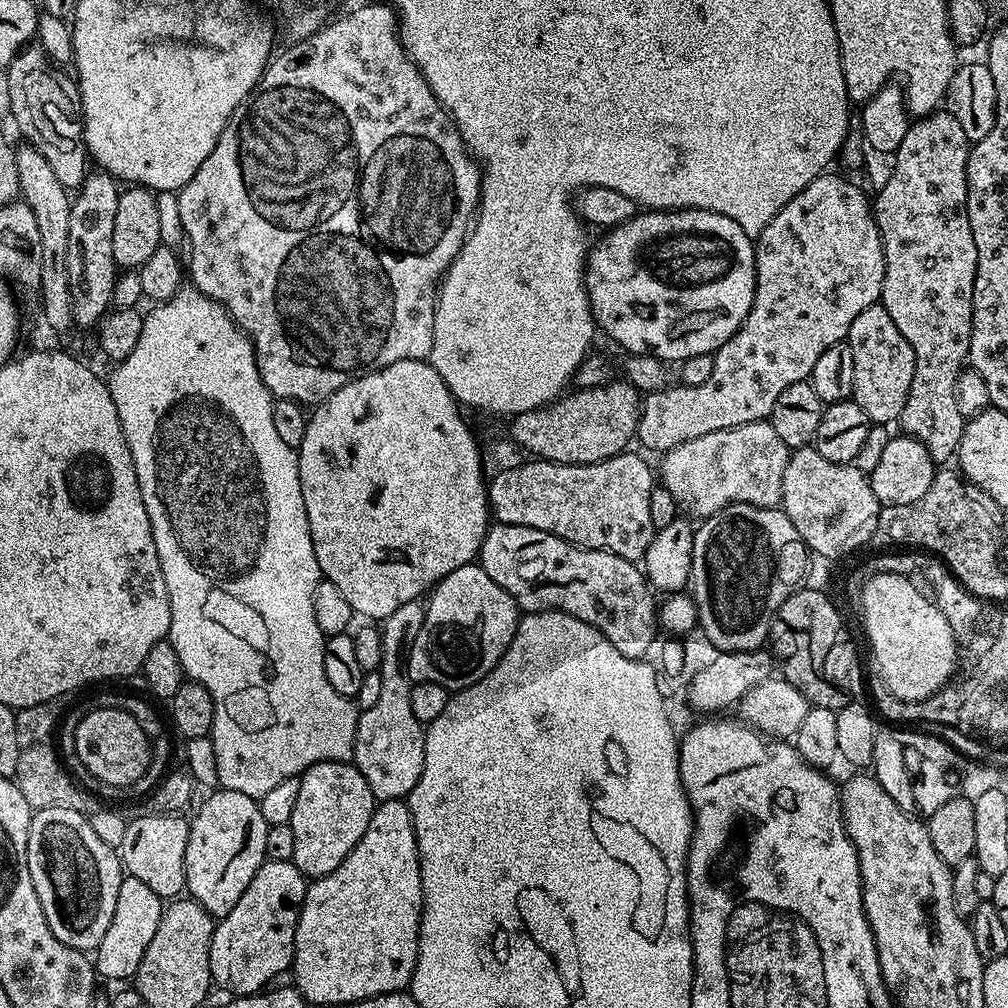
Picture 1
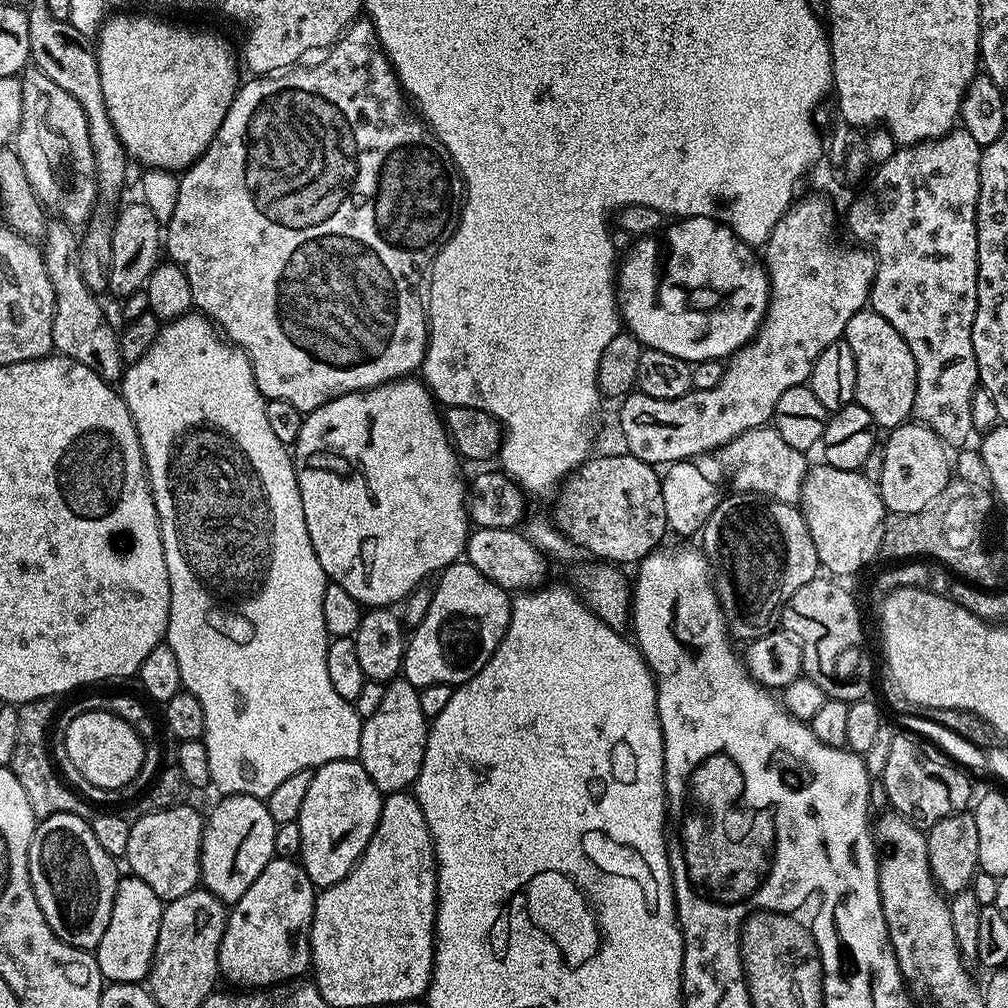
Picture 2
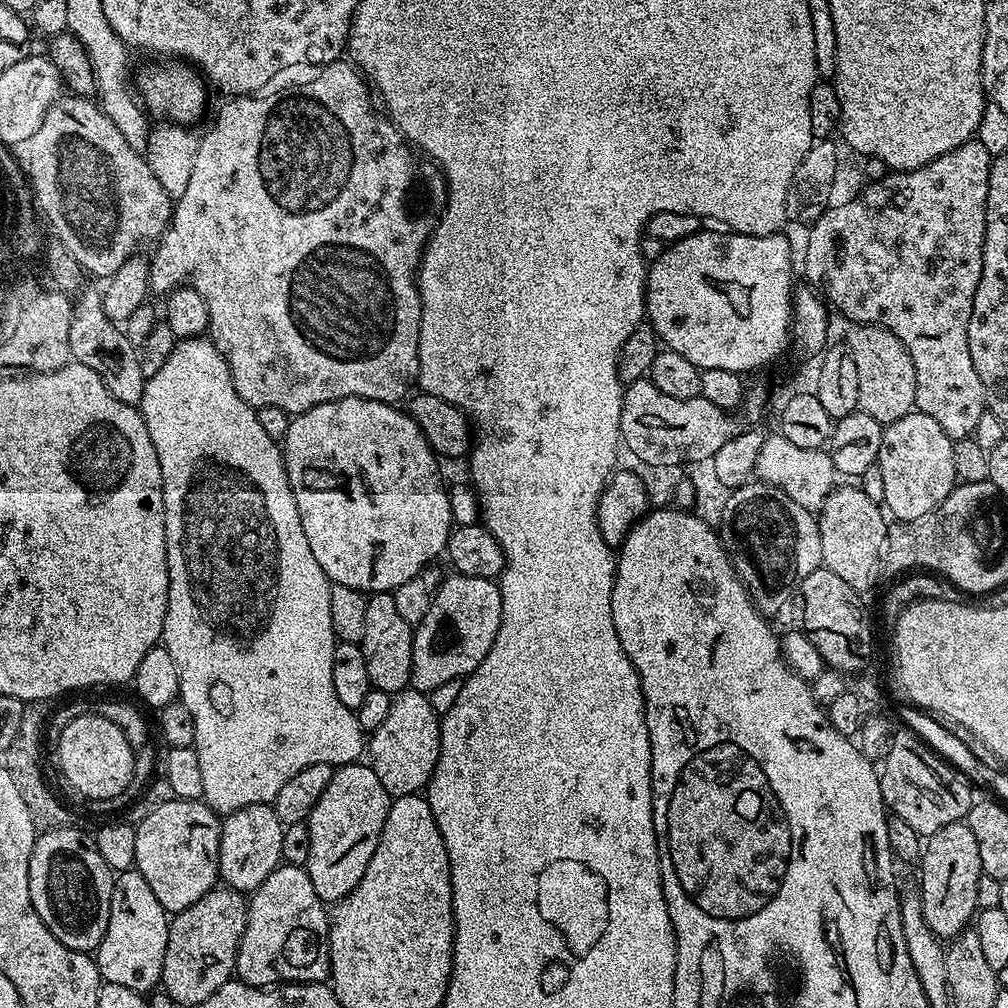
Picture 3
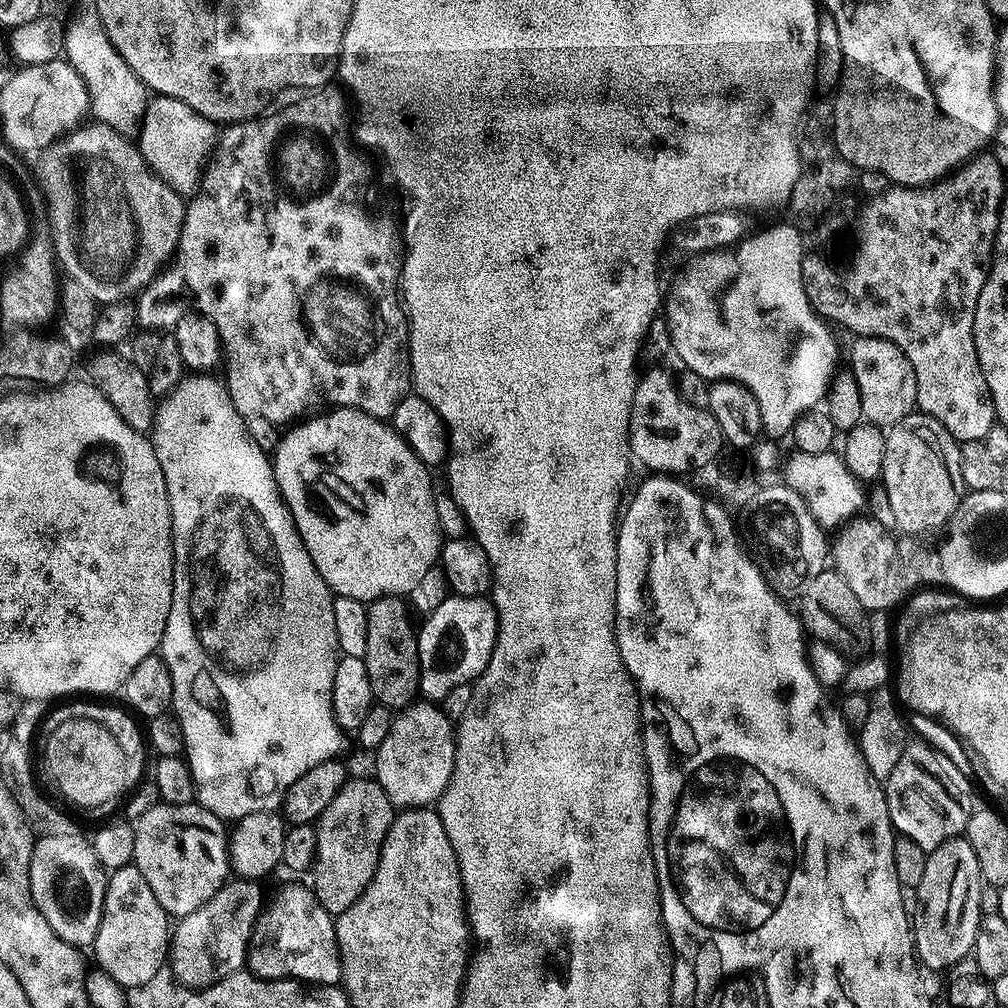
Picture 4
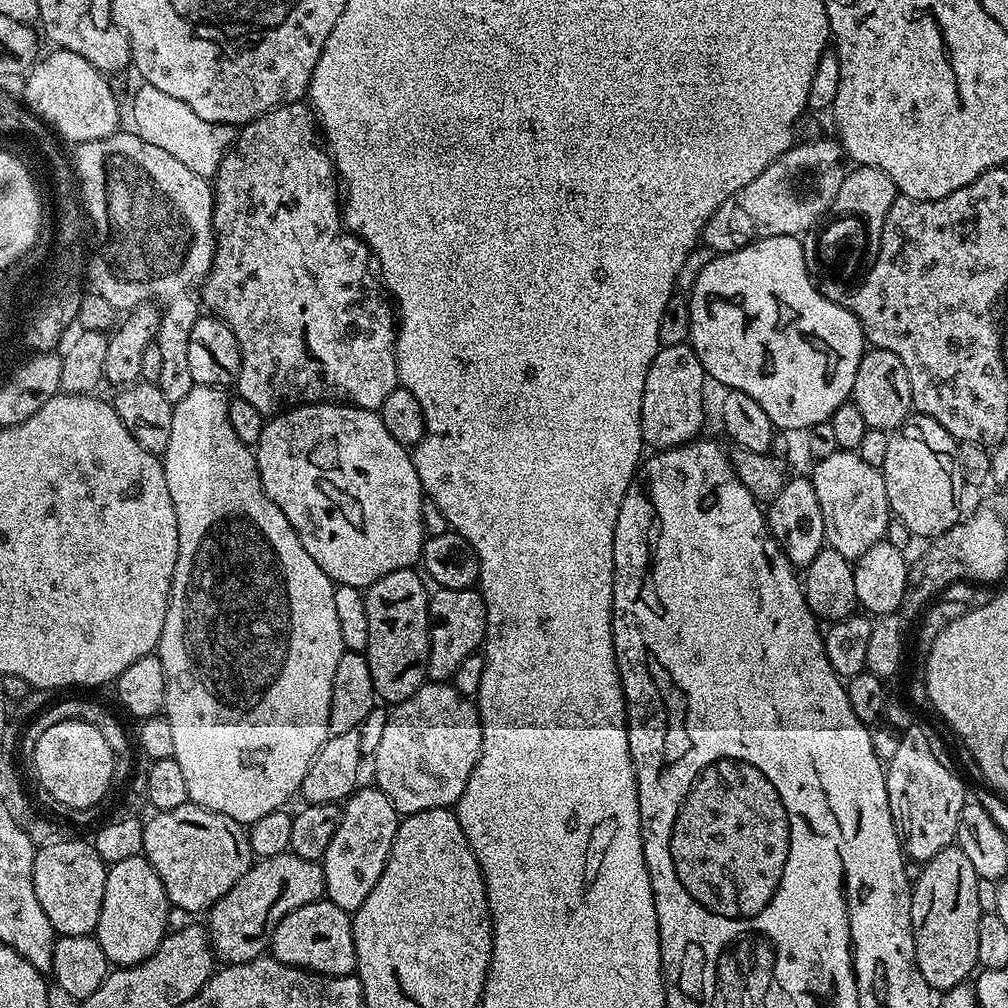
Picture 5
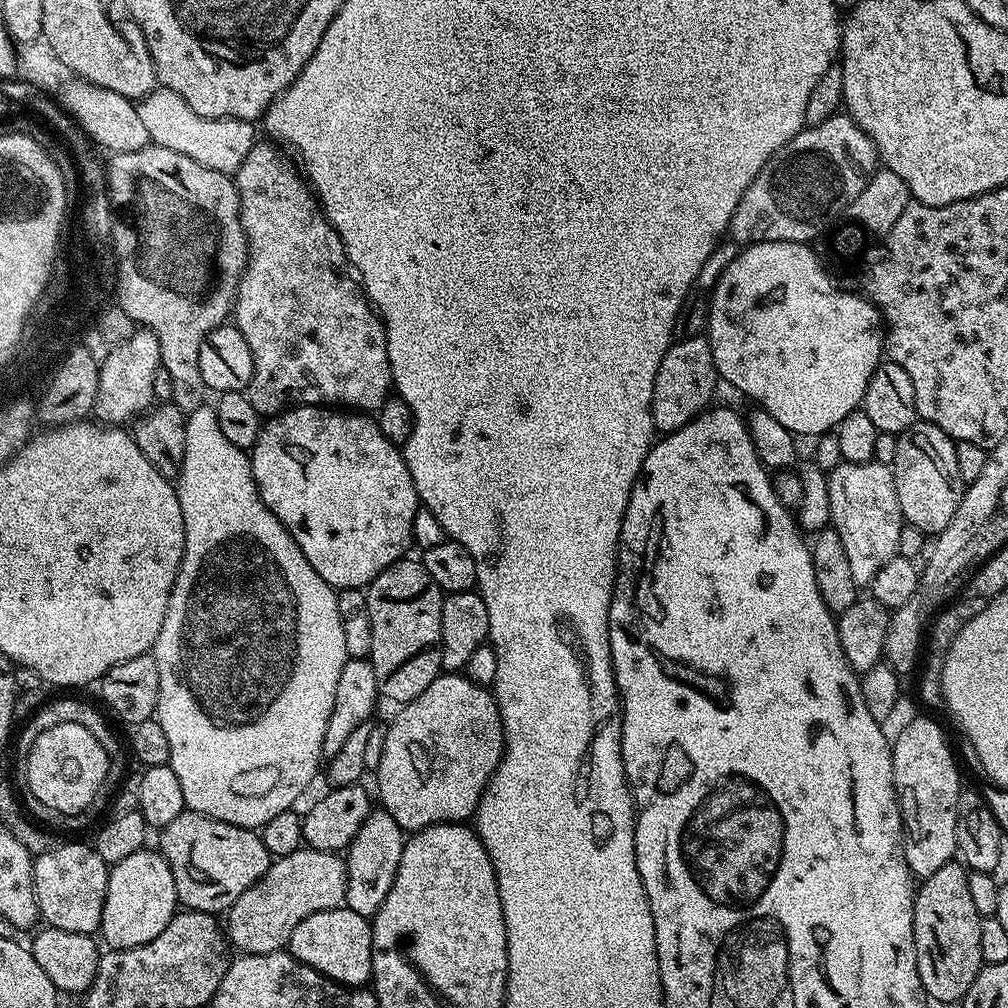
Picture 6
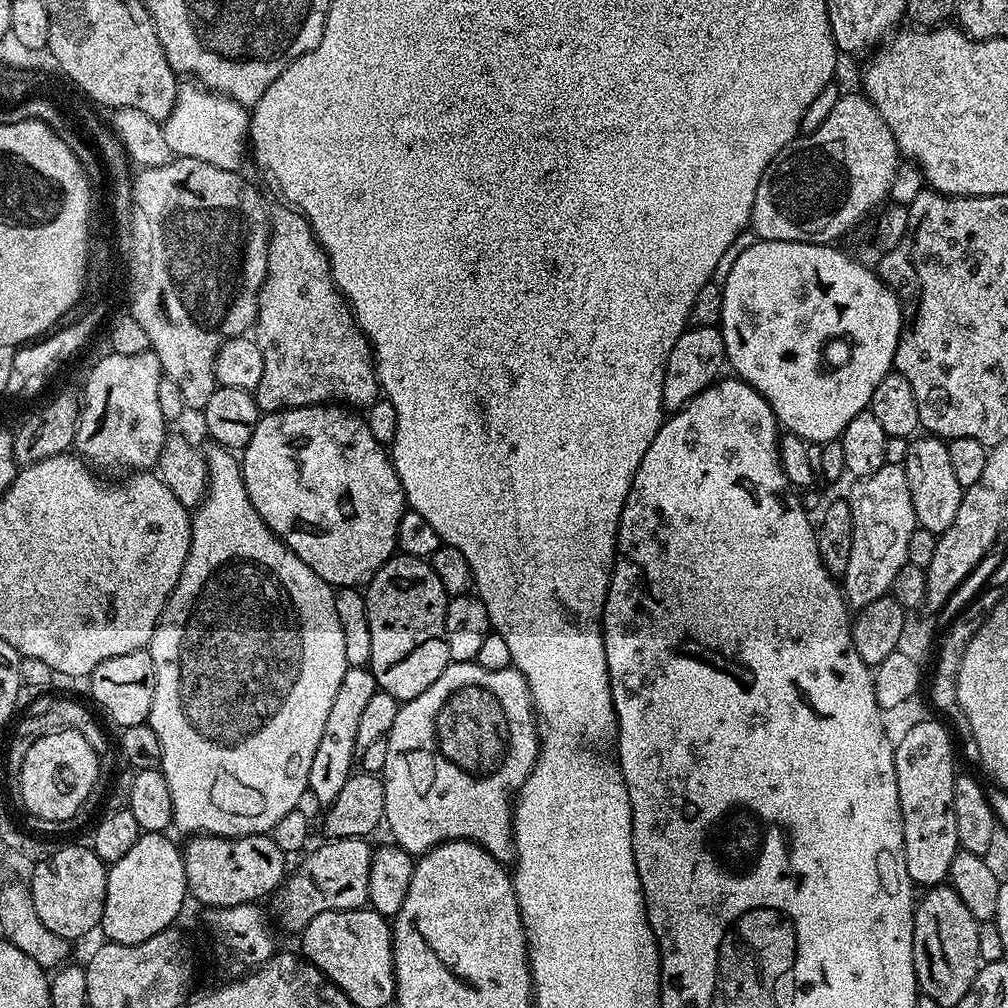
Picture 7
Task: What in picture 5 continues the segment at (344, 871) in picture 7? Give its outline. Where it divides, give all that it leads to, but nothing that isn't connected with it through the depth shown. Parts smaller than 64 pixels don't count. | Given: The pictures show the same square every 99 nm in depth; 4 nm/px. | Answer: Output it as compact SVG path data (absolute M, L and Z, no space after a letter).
M291 850L257 859L252 869L242 874L206 913L212 950L225 965L261 959L269 951L278 922L298 906L306 906L323 896L324 869L317 861L298 858Z

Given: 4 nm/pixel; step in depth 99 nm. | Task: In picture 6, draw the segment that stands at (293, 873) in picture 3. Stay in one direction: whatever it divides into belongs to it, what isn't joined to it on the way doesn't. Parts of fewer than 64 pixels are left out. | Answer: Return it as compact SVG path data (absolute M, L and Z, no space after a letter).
M346 906L322 910L302 918L302 922L294 926L294 934L290 934L287 951L295 960L300 960L346 988L359 988L371 981L372 926L369 917L354 914L354 910Z

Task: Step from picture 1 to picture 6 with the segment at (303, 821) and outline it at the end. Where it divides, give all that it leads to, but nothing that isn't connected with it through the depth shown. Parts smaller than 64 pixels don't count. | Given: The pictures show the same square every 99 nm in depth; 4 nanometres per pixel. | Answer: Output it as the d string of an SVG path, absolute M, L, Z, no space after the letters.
M373 810L362 822L358 834L349 842L346 849L344 869L346 870L346 894L344 904L354 914L362 914L369 918L386 902L386 894L390 894L390 886L394 886L394 874L398 874L398 866L402 862L402 850L406 833L394 822L390 813Z

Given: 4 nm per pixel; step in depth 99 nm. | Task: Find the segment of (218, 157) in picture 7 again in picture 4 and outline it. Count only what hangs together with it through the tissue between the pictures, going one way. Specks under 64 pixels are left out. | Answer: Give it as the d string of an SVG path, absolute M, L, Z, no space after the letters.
M153 95L148 101L138 129L138 147L153 171L157 171L177 192L195 193L200 177L216 147L218 125L198 114L186 102L169 96Z

